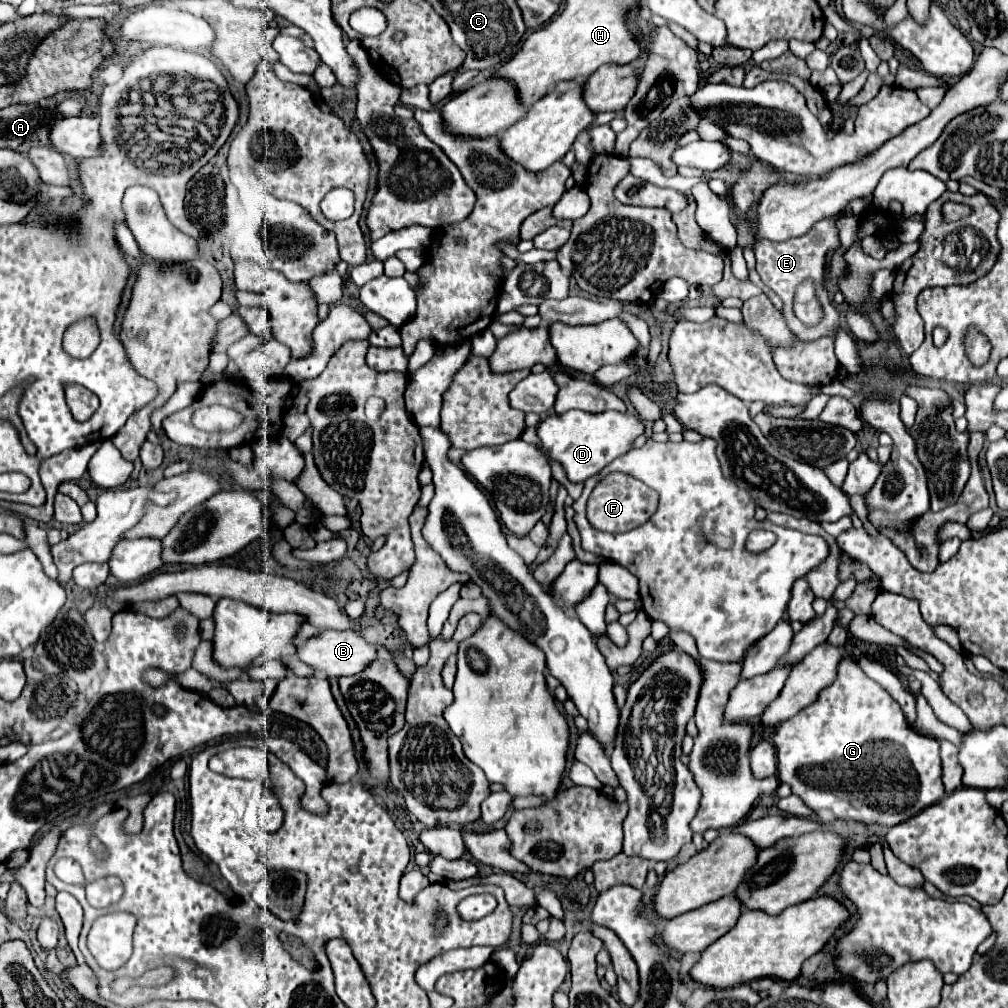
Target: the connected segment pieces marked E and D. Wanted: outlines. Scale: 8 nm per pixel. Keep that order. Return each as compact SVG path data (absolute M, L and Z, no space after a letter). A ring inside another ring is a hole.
M842 213L838 215L832 215L830 219L822 219L822 223L816 223L806 235L798 237L798 239L788 239L786 243L766 243L766 239L754 239L754 255L756 255L756 271L758 275L762 277L764 285L768 285L784 303L784 309L782 309L782 315L790 327L790 331L802 339L802 341L814 341L814 339L820 339L820 337L830 337L834 339L836 335L836 329L840 327L840 315L828 295L828 289L826 289L826 263L828 263L828 255L836 251L836 247L840 245L840 231L838 231L838 219L842 217ZM806 277L812 277L814 283L816 283L816 293L818 293L818 299L822 303L822 307L826 309L826 319L814 327L814 329L808 329L804 327L792 313L792 299L794 299L794 289L800 281L804 281Z
M570 409L564 415L548 415L536 427L540 445L538 451L548 463L560 463L566 471L568 481L584 483L586 479L600 473L616 457L626 455L634 447L634 439L644 433L644 421L638 415L604 411L586 413Z

